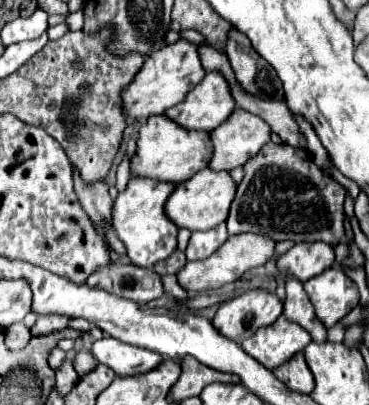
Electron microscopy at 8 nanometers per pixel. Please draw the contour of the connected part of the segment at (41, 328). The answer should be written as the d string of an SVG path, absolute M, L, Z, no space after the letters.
M42 315L42 317L38 317L36 325L32 327L32 333L36 337L42 337L42 335L48 335L48 333L64 329L66 325L68 325L68 319L62 319L58 315Z

